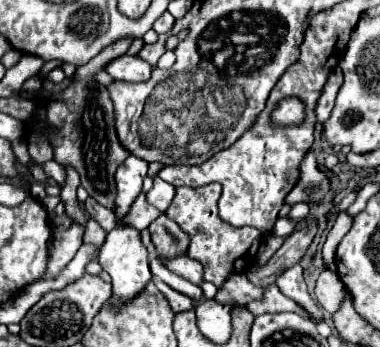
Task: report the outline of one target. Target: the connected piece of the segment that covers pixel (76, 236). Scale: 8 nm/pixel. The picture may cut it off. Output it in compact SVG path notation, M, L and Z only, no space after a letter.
M72 221L72 225L66 231L60 231L60 229L54 231L54 241L50 247L52 263L50 263L50 267L48 267L50 271L44 275L44 279L56 277L62 271L62 267L66 267L74 259L76 251L82 245L82 235L84 235L84 227L76 221Z

